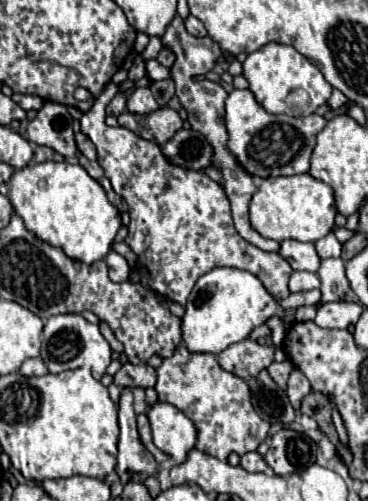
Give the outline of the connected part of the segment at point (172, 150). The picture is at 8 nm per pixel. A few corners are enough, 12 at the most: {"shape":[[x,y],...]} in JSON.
{"shape":[[177,131],[161,151],[169,163],[205,171],[213,147],[203,133]]}

